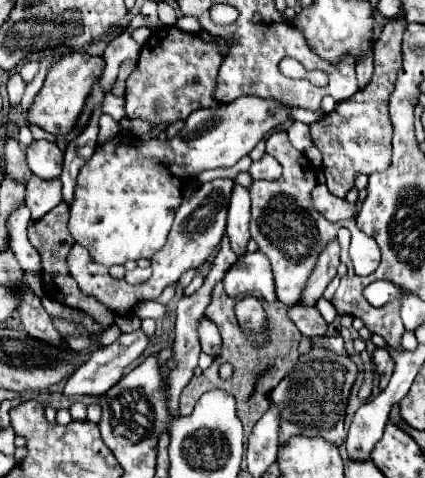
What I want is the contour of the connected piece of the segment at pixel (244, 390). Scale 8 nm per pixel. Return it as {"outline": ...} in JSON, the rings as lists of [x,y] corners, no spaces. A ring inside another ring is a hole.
{"outline":[[[217,282],[215,288],[213,288],[213,294],[211,294],[211,302],[205,310],[205,318],[209,318],[213,324],[217,324],[219,332],[221,332],[221,338],[223,338],[223,350],[221,350],[221,358],[219,362],[213,362],[207,370],[203,370],[203,374],[199,378],[191,378],[189,384],[183,388],[181,392],[181,398],[179,398],[179,412],[185,416],[185,414],[191,414],[193,406],[197,404],[197,400],[207,392],[207,390],[215,390],[215,388],[221,388],[225,392],[229,392],[235,400],[237,400],[237,416],[239,420],[243,422],[243,430],[245,430],[245,436],[251,434],[255,422],[267,412],[269,408],[269,400],[267,400],[267,392],[271,392],[279,380],[283,378],[283,374],[289,372],[289,368],[295,366],[297,358],[299,358],[299,352],[297,352],[297,346],[299,346],[299,340],[303,338],[303,334],[297,330],[297,326],[293,324],[293,320],[289,318],[287,314],[287,306],[283,306],[283,302],[275,300],[275,302],[263,302],[263,310],[267,314],[267,330],[265,330],[265,342],[261,346],[257,346],[255,342],[255,336],[251,332],[245,332],[235,316],[235,304],[237,300],[235,298],[229,298],[223,290],[223,284]],[[223,362],[231,362],[233,364],[233,376],[229,380],[221,380],[219,378],[219,366]]]}

